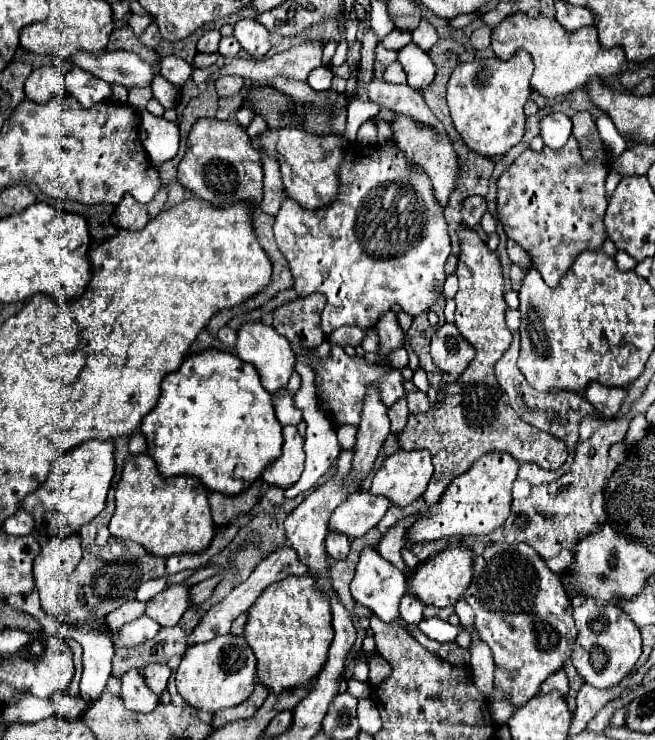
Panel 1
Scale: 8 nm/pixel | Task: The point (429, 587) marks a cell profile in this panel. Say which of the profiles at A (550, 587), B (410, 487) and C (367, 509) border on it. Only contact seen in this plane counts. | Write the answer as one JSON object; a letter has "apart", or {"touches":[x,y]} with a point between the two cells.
{"A":{"touches":[471,577]},"B":"apart","C":"apart"}

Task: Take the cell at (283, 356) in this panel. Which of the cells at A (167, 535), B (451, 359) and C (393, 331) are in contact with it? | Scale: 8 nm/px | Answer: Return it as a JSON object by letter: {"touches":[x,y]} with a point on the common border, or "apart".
{"A":"apart","B":"apart","C":"apart"}

